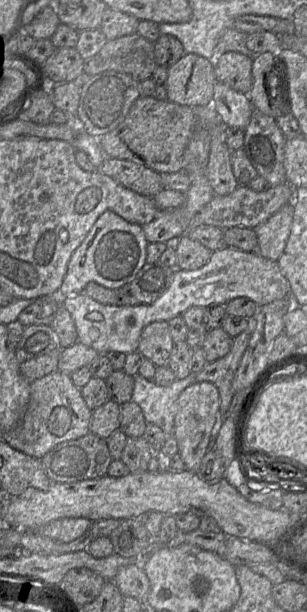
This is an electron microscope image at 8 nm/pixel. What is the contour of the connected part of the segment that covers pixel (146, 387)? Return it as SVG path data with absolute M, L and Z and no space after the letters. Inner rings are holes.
M196 373L176 379L170 386L160 386L137 374L134 377L132 401L139 405L147 424L159 426L167 435L173 434L176 401L180 394L196 380Z

